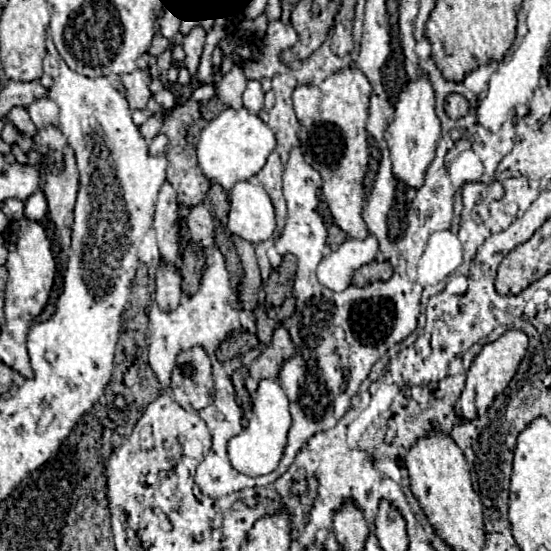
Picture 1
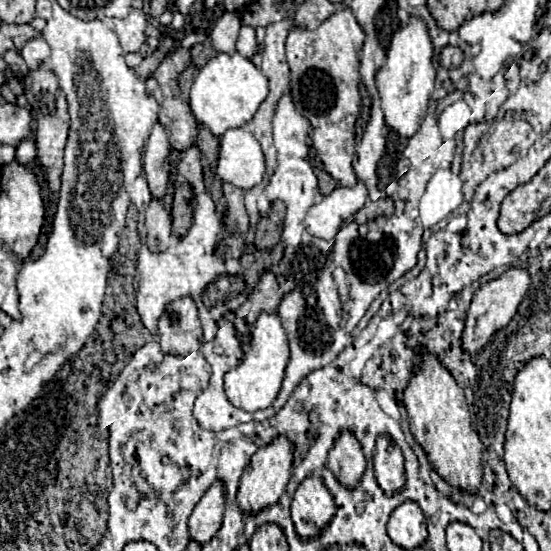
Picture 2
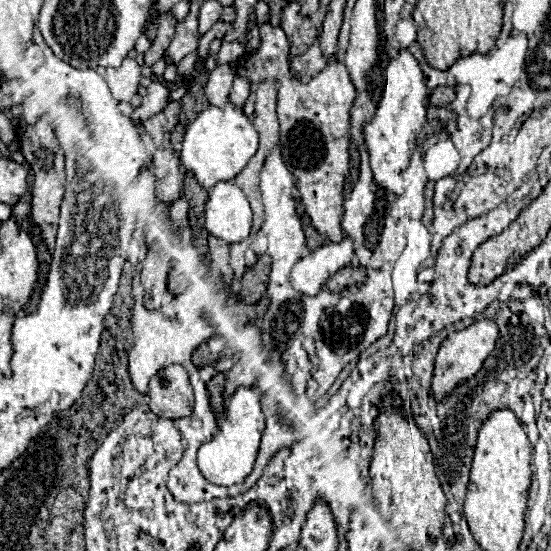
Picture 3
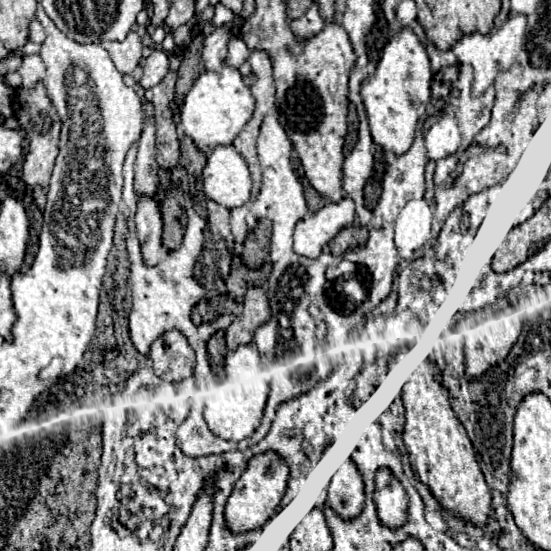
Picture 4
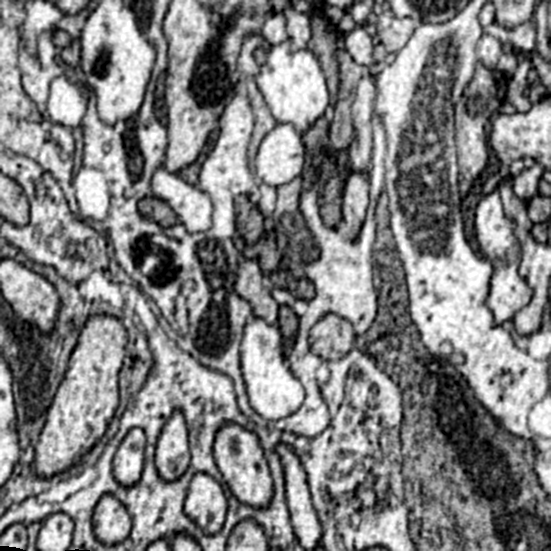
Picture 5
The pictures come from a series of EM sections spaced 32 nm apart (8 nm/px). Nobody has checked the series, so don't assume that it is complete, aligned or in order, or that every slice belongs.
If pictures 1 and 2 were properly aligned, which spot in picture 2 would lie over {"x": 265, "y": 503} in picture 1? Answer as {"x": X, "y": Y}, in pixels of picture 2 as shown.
{"x": 263, "y": 439}

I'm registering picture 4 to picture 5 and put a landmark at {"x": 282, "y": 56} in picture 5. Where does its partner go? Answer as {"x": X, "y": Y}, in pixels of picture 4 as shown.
{"x": 228, "y": 76}

